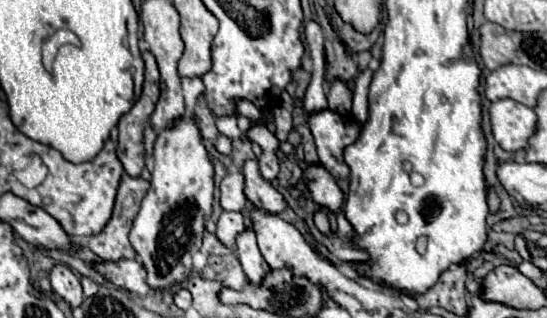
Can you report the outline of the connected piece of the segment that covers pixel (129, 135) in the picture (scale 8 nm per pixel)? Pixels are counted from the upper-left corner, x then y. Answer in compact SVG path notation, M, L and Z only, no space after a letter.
M151 52L143 54L145 60L145 84L139 102L119 120L119 138L117 138L117 158L123 164L125 172L133 178L139 178L145 166L143 156L143 130L153 114L159 100L159 68Z

